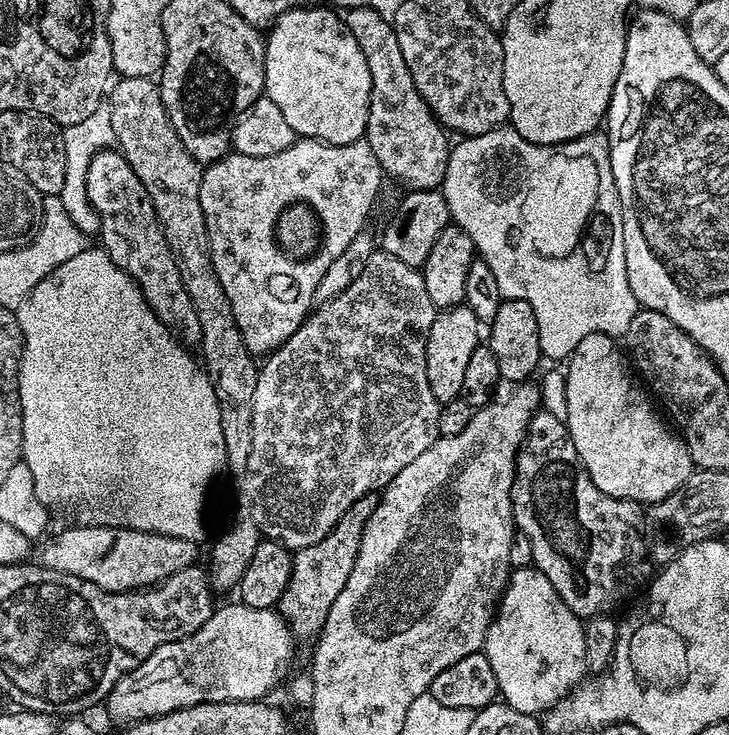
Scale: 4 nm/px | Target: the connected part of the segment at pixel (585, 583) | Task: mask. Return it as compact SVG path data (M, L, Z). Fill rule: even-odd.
M537 411L536 415L532 417L528 427L528 437L524 439L524 445L521 446L520 453L516 455L516 477L512 483L512 519L516 521L517 529L524 532L526 538L530 538L530 546L534 546L534 558L532 559L534 567L542 574L546 574L546 578L550 578L550 586L554 586L554 590L558 590L562 602L566 602L566 606L570 606L570 610L576 616L587 618L589 616L603 616L615 613L615 608L635 588L641 587L640 589L643 589L653 575L650 544L646 539L645 509L635 500L619 500L602 490L598 490L598 486L594 486L586 466L578 458L578 450L574 450L574 442L568 433L567 423L559 415L556 417L554 413L544 411Z

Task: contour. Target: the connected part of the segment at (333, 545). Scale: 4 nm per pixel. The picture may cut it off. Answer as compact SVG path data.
M375 495L358 498L358 502L354 502L354 506L346 510L346 514L342 514L334 530L330 530L330 534L326 534L322 542L295 549L292 557L293 572L290 574L288 588L279 600L278 611L288 621L297 641L312 642L319 636L326 622L326 614L330 614L330 606L334 606L334 598L342 594L342 586L346 586L350 570L354 570L354 558L358 558L366 522L377 503Z

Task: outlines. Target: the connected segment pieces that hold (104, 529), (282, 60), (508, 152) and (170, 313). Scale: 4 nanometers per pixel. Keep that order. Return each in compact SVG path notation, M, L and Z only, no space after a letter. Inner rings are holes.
M75 526L60 532L38 557L39 563L62 574L74 574L86 582L94 582L103 592L134 592L162 584L180 570L197 563L197 541L139 532L129 528L107 526Z
M311 6L289 8L286 14L282 14L276 23L267 29L264 42L264 90L270 98L270 102L274 102L274 106L278 106L278 110L282 110L286 122L290 122L290 130L294 130L297 137L323 140L326 144L349 144L361 139L366 130L370 110L370 70L366 67L366 57L362 55L358 42L354 42L354 34L350 34L350 30L344 24L343 15L331 7L329 8L311 8Z
M503 126L490 130L486 134L465 136L457 141L457 144L455 141L451 145L446 162L446 178L442 185L451 223L466 230L466 234L470 234L470 238L476 243L479 259L484 260L486 265L490 266L490 271L494 274L495 281L498 282L498 290L503 299L530 302L530 310L534 310L534 318L538 318L541 357L548 359L549 356L552 360L567 361L568 357L572 355L572 351L578 346L578 342L582 342L582 338L586 338L586 334L606 334L613 338L623 338L638 310L634 290L630 290L630 282L626 278L624 241L620 238L592 242L580 240L584 236L584 227L587 226L588 219L591 218L592 211L595 210L596 203L600 200L600 191L606 186L609 187L612 179L612 163L610 162L607 135L603 131L597 130L561 144L535 144L522 138L522 134L518 134L518 130L514 130L511 126Z
M119 150L100 151L90 162L86 173L86 194L89 195L90 206L101 219L99 243L104 252L110 254L114 266L130 274L130 278L142 290L146 302L162 323L172 330L181 328L185 341L199 341L198 314L190 302L190 294L186 294L182 286L182 278L158 222L154 202L150 202L146 186L142 186L138 174L134 174L130 162L126 162Z

